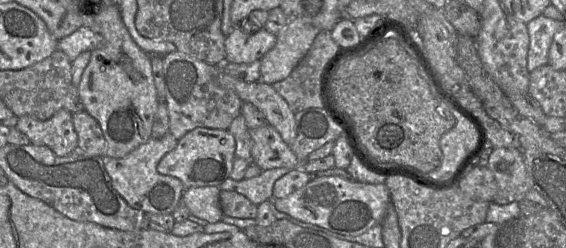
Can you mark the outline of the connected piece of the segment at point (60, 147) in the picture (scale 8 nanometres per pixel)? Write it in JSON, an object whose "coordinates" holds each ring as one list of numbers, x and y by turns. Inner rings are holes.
{"coordinates":[[62,108,48,120,19,117,17,130,27,135,33,145,49,147,57,156,67,156,78,148,72,113]]}

